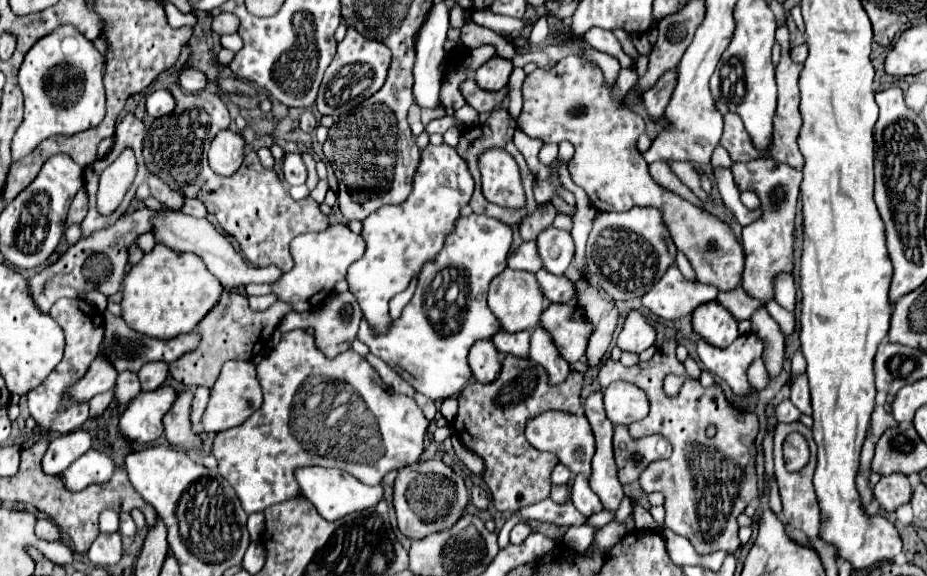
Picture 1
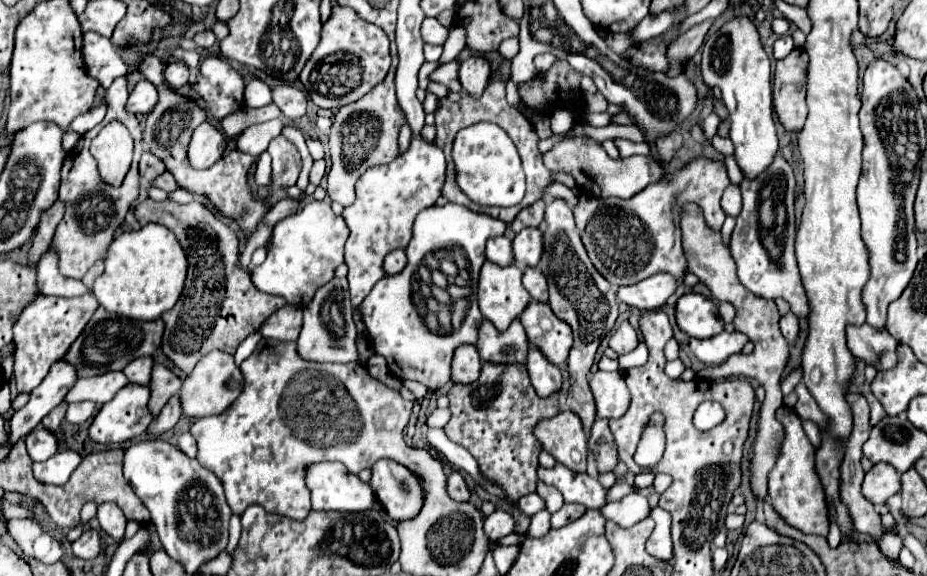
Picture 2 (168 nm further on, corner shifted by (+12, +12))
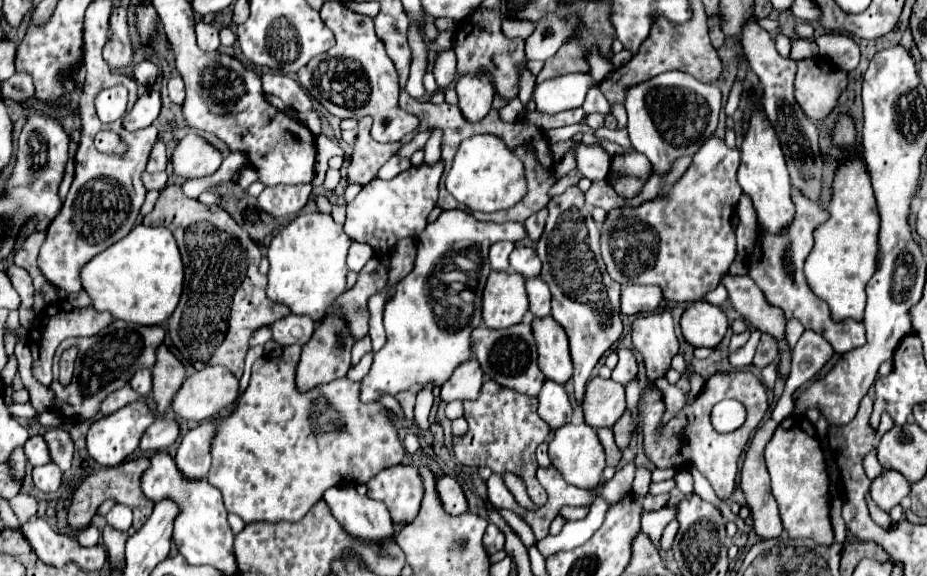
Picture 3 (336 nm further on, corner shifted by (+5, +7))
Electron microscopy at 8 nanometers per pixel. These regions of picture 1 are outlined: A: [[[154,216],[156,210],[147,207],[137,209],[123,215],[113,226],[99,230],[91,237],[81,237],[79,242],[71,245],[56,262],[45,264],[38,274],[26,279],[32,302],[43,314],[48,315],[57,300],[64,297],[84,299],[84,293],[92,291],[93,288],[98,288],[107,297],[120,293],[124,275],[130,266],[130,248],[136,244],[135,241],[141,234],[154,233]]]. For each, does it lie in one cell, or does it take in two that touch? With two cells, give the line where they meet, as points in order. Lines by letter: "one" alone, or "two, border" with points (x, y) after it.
A: one

